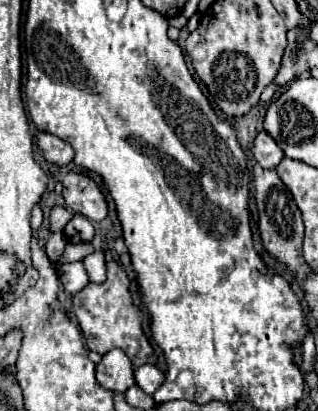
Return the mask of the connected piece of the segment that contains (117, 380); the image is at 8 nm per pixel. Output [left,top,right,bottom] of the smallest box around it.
[95,349,135,393]

